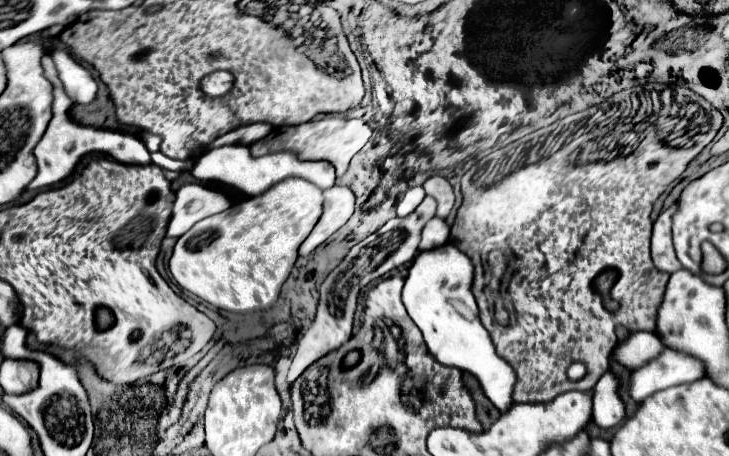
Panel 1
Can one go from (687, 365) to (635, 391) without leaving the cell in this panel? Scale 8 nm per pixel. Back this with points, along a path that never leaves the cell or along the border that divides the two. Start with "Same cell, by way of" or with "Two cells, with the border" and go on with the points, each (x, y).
Same cell, by way of (660, 380)

